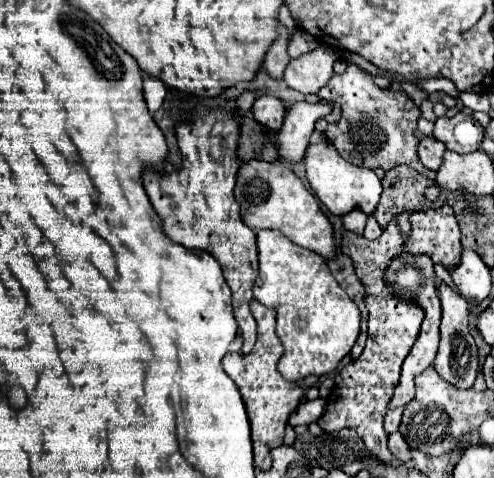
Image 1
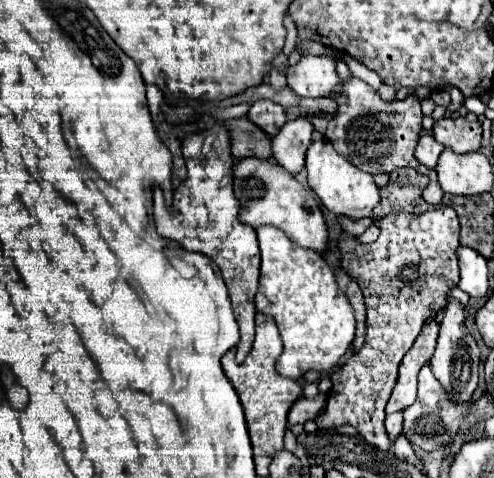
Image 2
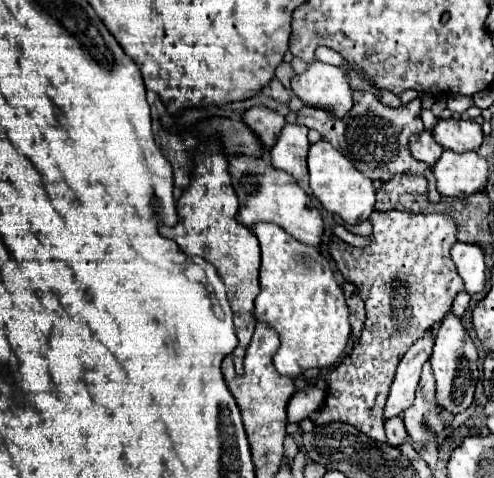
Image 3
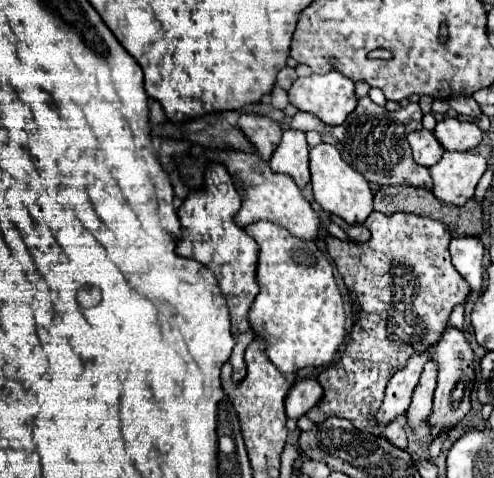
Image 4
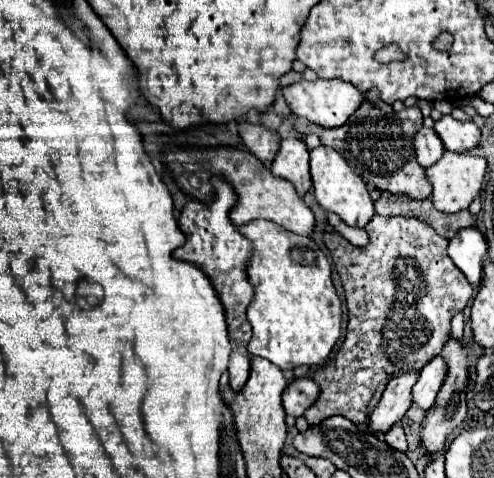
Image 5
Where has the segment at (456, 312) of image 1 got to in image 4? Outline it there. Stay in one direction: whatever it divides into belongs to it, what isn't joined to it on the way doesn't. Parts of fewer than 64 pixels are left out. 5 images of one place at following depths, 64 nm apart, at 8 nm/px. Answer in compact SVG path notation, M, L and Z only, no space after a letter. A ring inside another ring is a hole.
M448 326L440 342L434 346L434 360L438 364L438 386L434 392L434 410L428 418L432 438L452 430L470 410L470 392L474 388L474 352L466 342L464 332Z

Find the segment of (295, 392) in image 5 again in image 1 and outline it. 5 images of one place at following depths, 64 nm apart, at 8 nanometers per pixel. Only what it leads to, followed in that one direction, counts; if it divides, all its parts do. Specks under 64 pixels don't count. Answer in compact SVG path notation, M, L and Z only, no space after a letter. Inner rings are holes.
M316 398L316 400L306 400L302 402L290 416L290 426L298 426L298 424L310 424L310 422L316 422L322 412L326 408L326 402L322 398Z

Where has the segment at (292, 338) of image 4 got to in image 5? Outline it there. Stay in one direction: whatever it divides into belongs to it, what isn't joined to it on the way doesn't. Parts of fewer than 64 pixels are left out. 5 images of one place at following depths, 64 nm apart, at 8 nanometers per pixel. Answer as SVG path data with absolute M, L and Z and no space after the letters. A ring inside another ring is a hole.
M252 220L244 226L238 226L238 232L252 242L252 256L246 264L248 282L254 288L254 298L248 306L248 322L252 324L254 336L248 342L248 352L260 358L270 360L282 370L292 370L294 366L308 364L318 366L322 364L334 344L340 338L340 324L342 324L342 308L340 298L332 286L332 268L326 260L324 252L316 246L316 242L308 236L298 236L282 226L268 222L268 220Z

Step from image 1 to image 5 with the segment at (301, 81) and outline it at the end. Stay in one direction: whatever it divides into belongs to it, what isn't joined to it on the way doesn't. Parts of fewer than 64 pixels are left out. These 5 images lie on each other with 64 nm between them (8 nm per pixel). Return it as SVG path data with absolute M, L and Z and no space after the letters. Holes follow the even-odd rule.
M322 78L316 80L316 82L302 80L298 84L290 84L288 88L282 88L282 94L284 94L288 106L292 108L292 112L296 116L302 116L302 118L306 118L312 124L318 124L322 128L344 126L346 120L358 110L358 106L366 98L360 90L356 90L356 86L352 86L348 82L342 82L342 80L322 80Z

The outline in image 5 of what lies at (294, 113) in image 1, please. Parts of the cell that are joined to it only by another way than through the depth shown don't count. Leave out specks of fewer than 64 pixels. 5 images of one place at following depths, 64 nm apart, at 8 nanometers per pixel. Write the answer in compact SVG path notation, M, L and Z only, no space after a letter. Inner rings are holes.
M286 138L280 144L278 156L272 164L272 174L284 180L290 180L300 196L304 196L312 188L310 172L308 172L308 148L302 140Z

